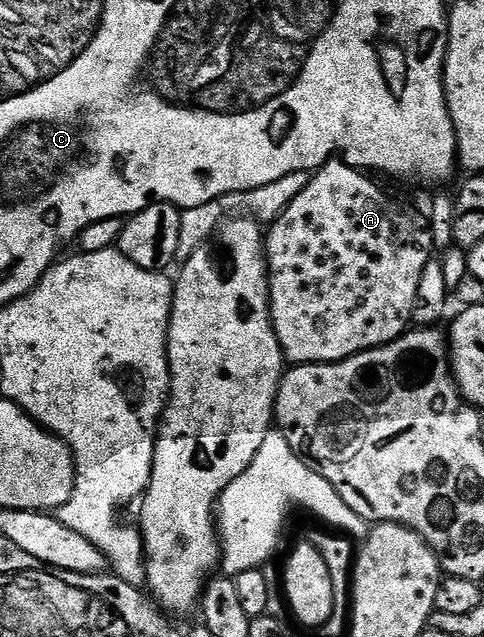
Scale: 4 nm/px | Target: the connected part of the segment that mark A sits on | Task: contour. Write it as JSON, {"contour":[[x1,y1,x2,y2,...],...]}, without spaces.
{"contour":[[339,158,329,160,309,179,306,190,302,190,302,194,298,194,298,198,294,198,294,202,290,202,290,206,276,217,274,223,269,227,273,228,267,229,266,251,270,261,272,323,276,326,280,343,284,345,285,357,293,365,332,364,335,360,345,360,371,348,381,348,383,344,394,342,398,337,404,335,413,323,422,274,426,270,429,260,434,256,430,220,427,215,419,216,414,209,407,208,406,205,399,204,396,200,391,200,368,176,371,175,365,174,359,168,352,168]]}

